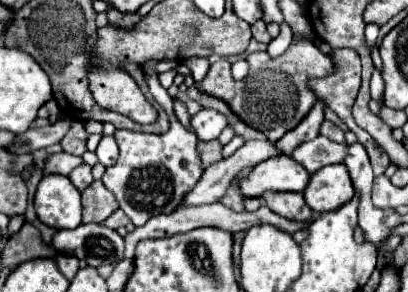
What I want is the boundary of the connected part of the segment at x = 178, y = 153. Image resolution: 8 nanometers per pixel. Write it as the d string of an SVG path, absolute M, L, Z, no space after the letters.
M155 73L147 75L147 83L149 83L153 99L169 115L171 127L163 135L117 129L115 139L119 145L119 159L115 165L105 169L105 175L101 179L103 185L117 197L119 207L127 213L127 217L133 221L133 225L143 225L149 217L175 211L181 205L185 193L191 191L191 187L199 181L199 177L203 173L195 133L187 131L177 121L177 117L173 113L173 99L169 97L167 89L163 89L159 85Z

